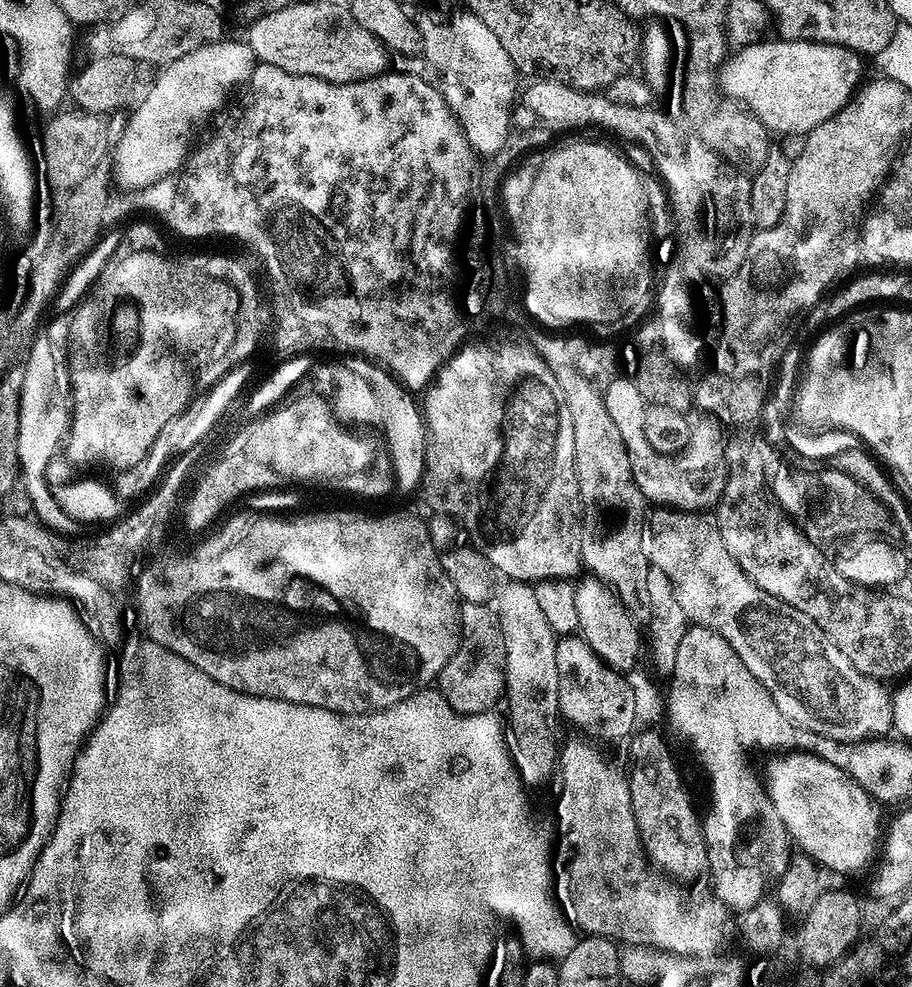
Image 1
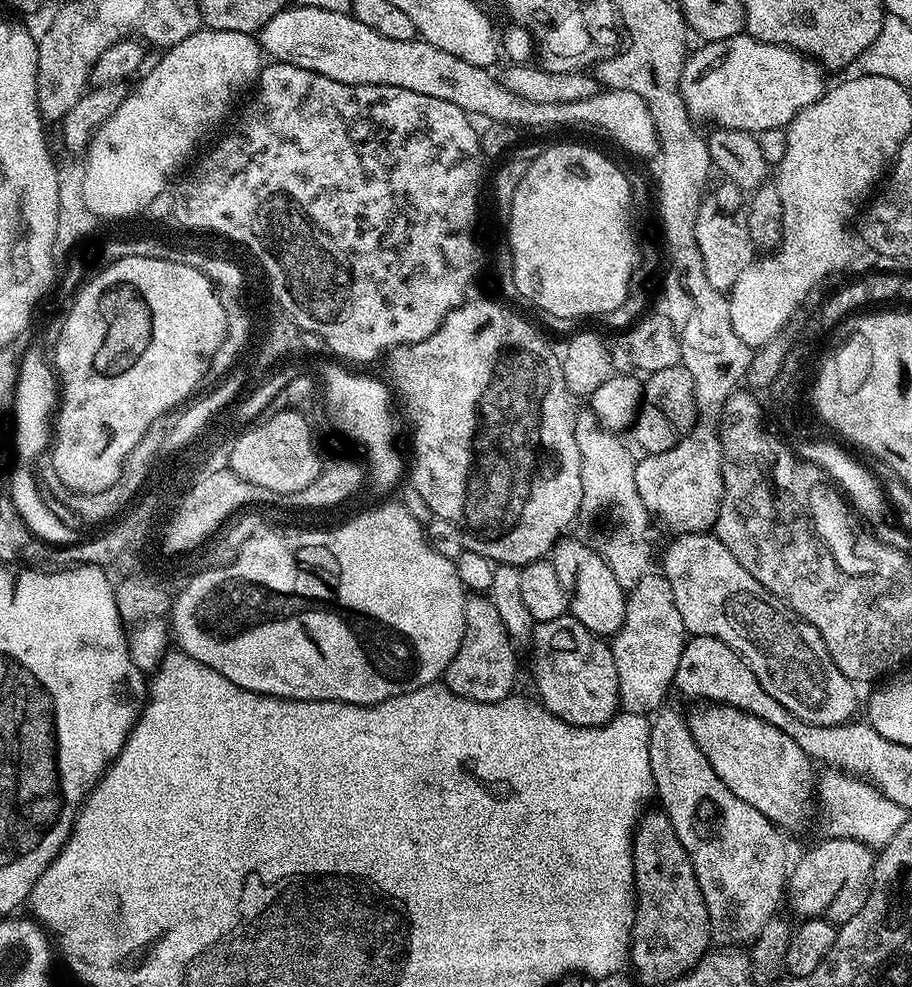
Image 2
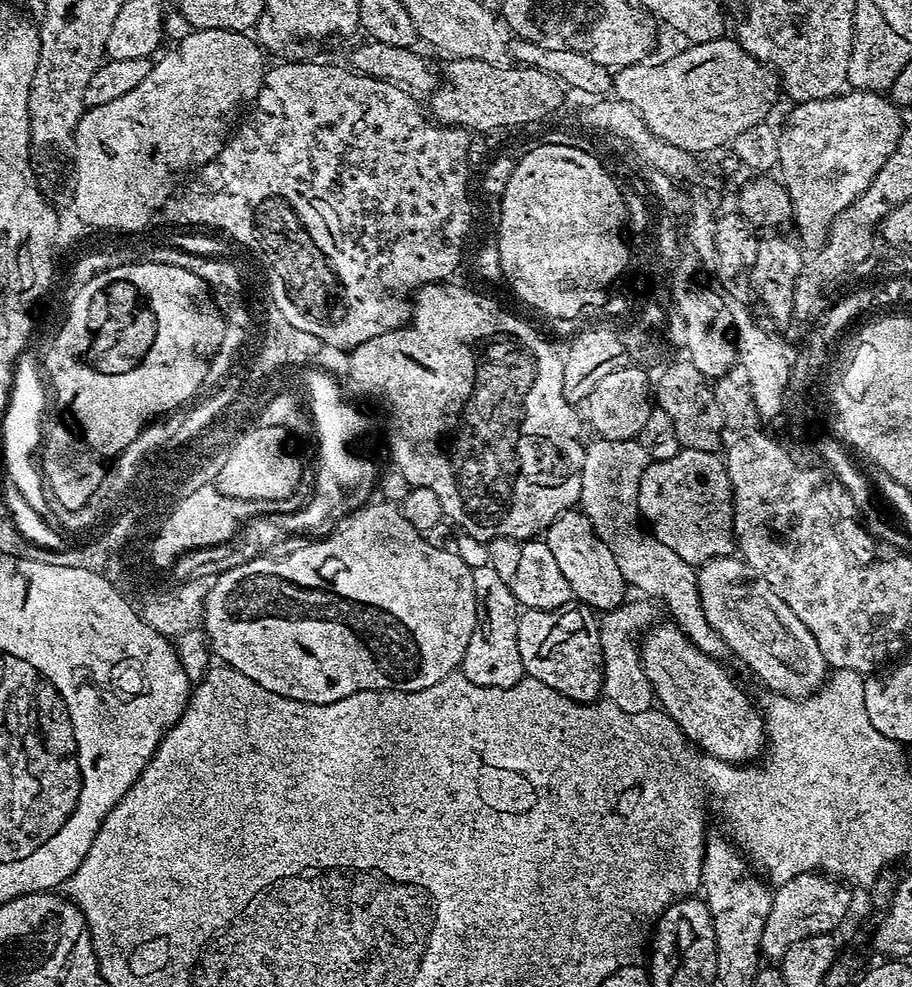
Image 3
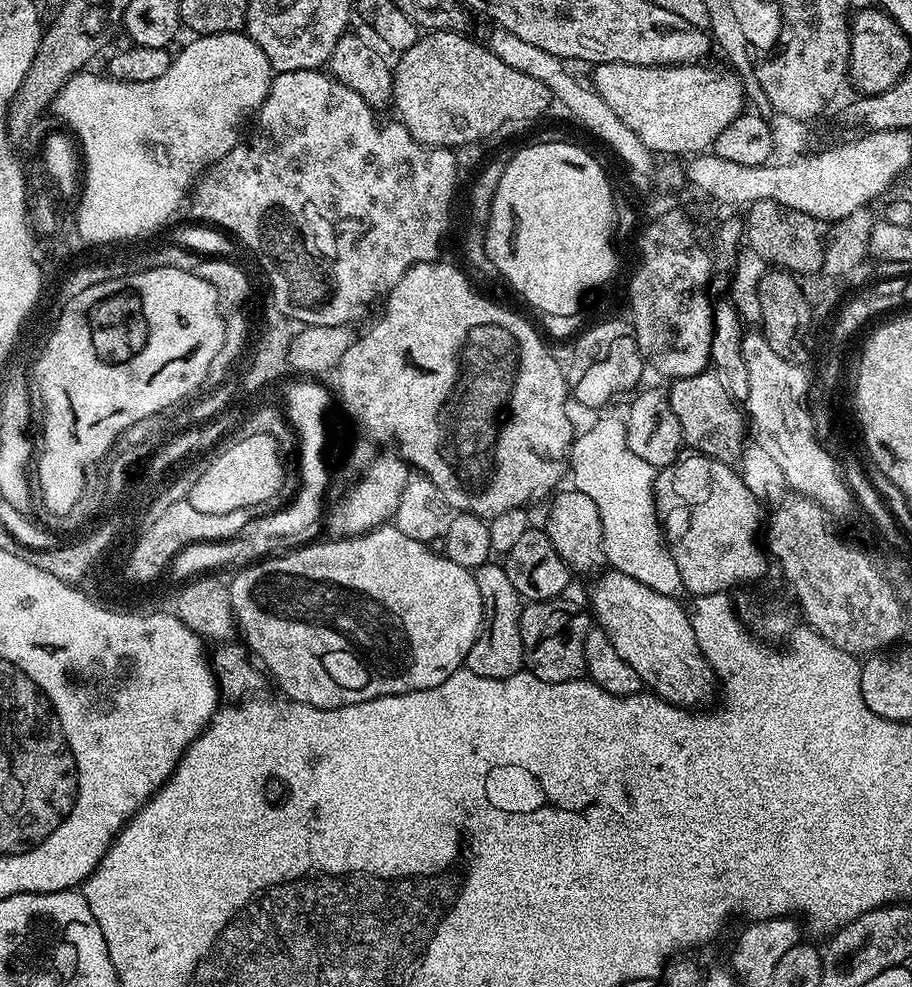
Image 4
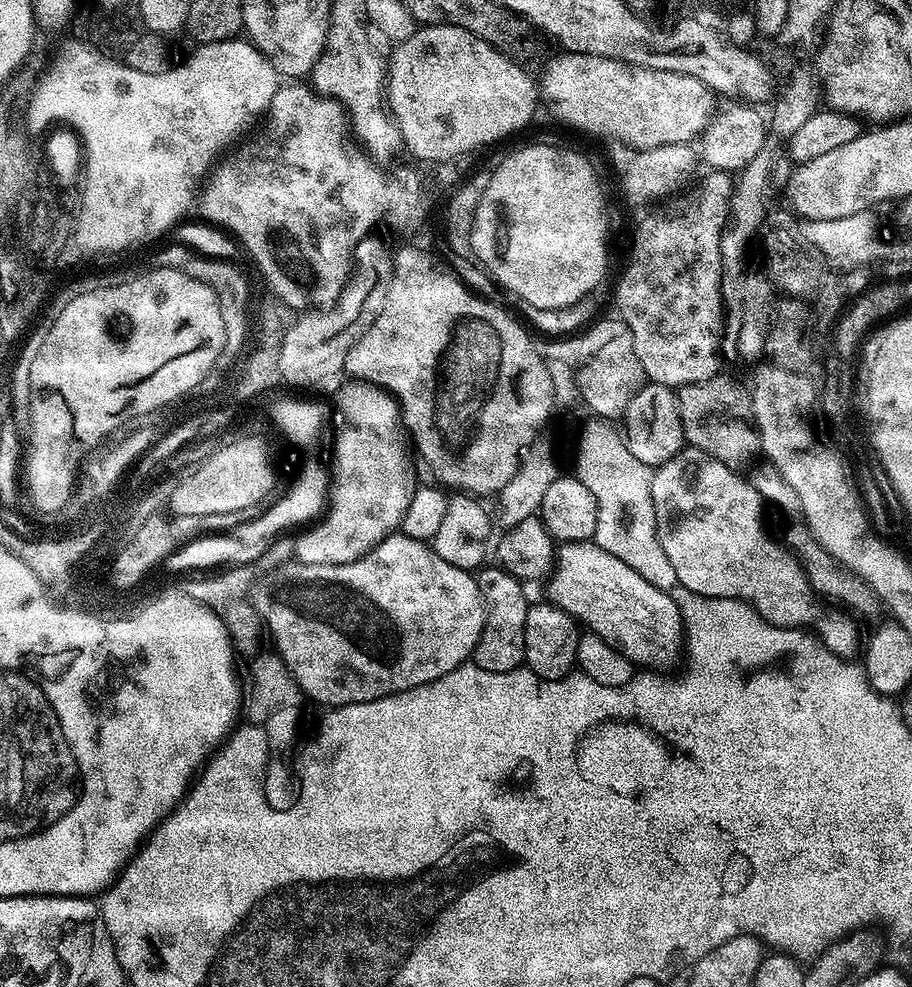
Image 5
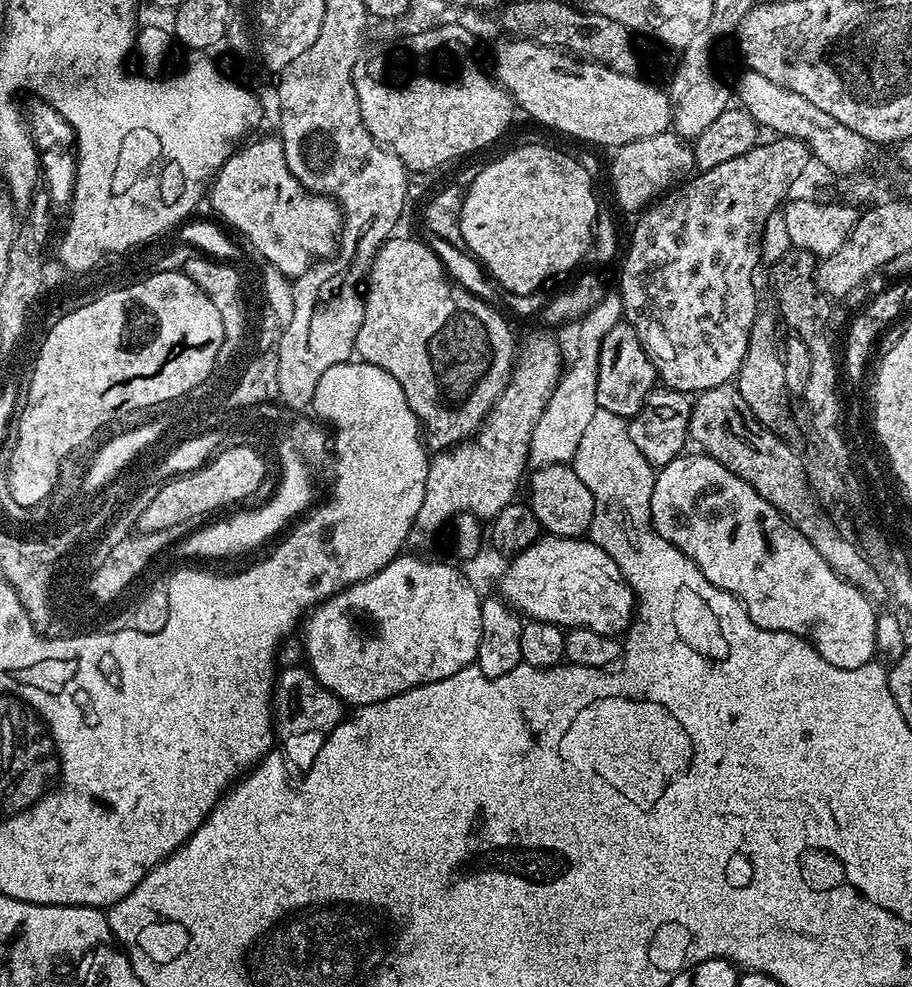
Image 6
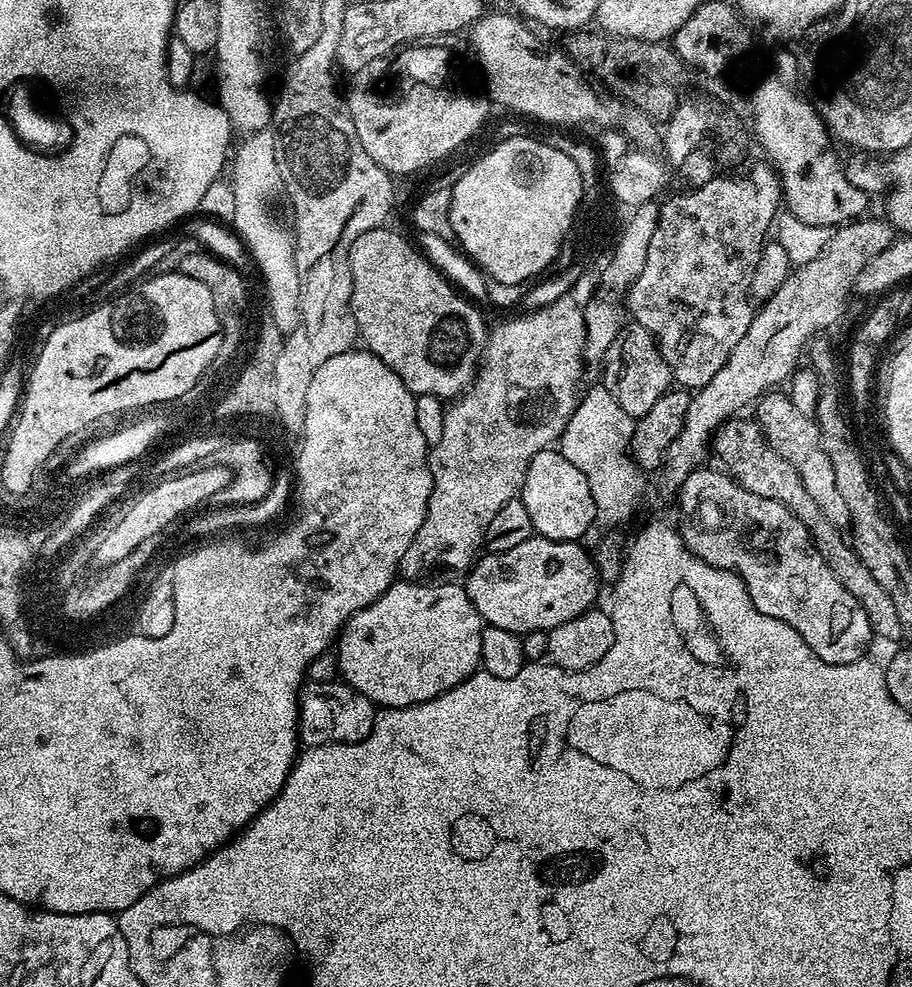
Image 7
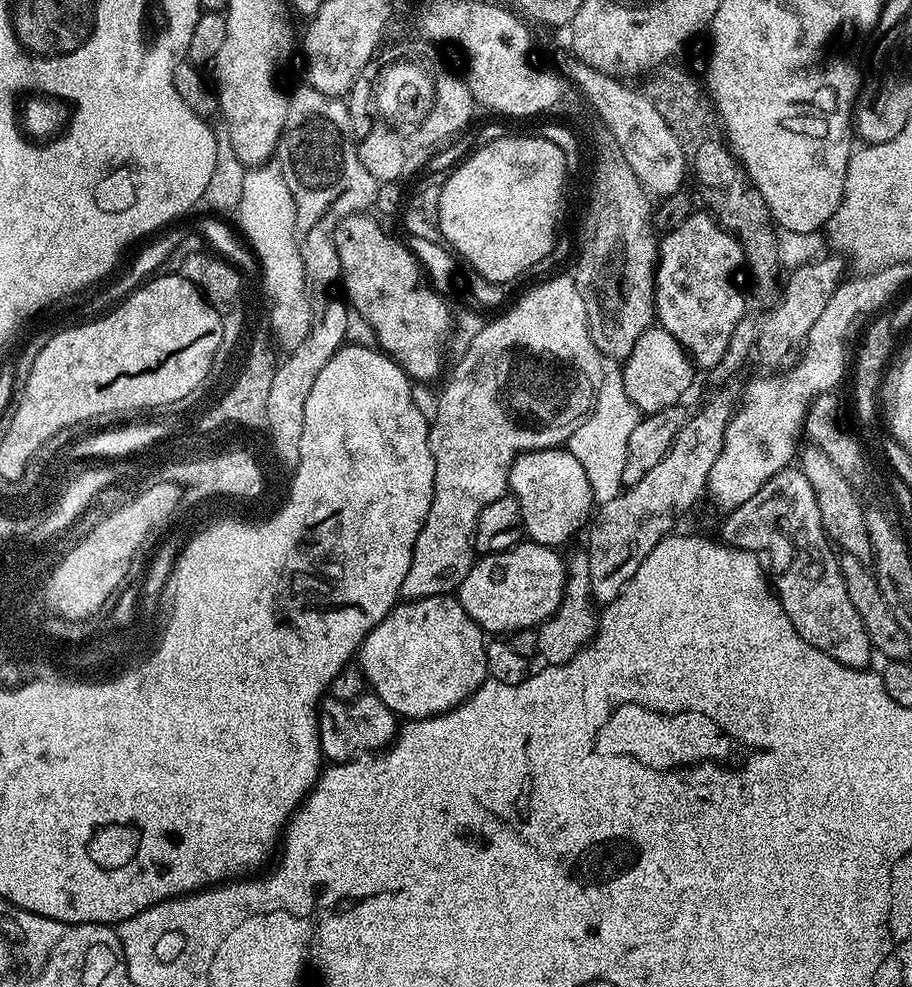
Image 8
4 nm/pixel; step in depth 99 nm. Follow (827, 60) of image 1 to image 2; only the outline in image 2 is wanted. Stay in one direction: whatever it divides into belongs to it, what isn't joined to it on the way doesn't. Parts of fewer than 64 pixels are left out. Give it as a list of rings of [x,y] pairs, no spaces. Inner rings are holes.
[[[741,34],[734,38],[726,38],[725,40],[710,40],[699,45],[701,48],[691,53],[688,59],[684,61],[684,69],[682,70],[682,78],[680,79],[680,93],[688,107],[688,113],[692,115],[693,121],[709,120],[709,125],[719,126],[722,128],[733,128],[734,130],[742,130],[759,134],[766,130],[774,130],[775,128],[787,129],[788,124],[795,116],[806,106],[810,106],[814,102],[818,102],[818,98],[823,96],[826,91],[826,83],[824,84],[825,69],[821,68],[817,61],[810,56],[805,56],[798,52],[793,52],[791,48],[782,46],[781,44],[764,44],[761,40],[756,40],[753,36]]]

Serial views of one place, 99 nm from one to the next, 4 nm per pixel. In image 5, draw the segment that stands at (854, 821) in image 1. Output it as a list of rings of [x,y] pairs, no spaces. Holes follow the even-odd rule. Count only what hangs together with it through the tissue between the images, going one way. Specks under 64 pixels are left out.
[[[595,542],[561,543],[554,567],[547,577],[547,584],[547,599],[551,603],[573,616],[577,625],[593,632],[610,646],[619,648],[633,665],[643,666],[648,670],[664,670],[667,669],[667,664],[675,662],[679,652],[681,655],[682,643],[686,638],[686,620],[683,615],[680,617],[680,608],[672,597],[673,593],[646,582],[646,578],[642,578],[638,570],[630,570],[630,566],[622,562],[622,558],[614,558],[614,554],[602,550],[602,546]]]

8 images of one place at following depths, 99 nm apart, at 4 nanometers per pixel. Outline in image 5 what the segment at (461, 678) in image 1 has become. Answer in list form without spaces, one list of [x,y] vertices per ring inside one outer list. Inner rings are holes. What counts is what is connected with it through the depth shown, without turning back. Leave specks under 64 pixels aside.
[[[499,566],[488,567],[481,567],[478,572],[480,593],[484,599],[484,629],[478,638],[474,662],[482,670],[505,672],[524,664],[524,631],[530,597],[524,593],[525,585],[515,576]]]

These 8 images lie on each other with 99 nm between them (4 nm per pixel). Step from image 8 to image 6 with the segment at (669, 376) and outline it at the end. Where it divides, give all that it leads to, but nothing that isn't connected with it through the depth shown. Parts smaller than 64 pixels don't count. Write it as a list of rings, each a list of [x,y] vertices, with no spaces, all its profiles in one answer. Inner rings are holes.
[[[621,322],[602,342],[597,372],[597,402],[599,408],[609,410],[624,419],[636,416],[646,398],[655,388],[656,367],[641,346],[637,332],[627,322]]]

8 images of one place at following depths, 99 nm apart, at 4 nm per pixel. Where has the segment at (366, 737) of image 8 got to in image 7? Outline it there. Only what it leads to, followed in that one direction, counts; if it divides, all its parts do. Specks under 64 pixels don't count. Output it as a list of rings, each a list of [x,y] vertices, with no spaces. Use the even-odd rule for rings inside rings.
[[[311,684],[303,685],[298,697],[300,723],[298,740],[308,748],[322,748],[325,744],[356,744],[372,733],[378,715],[377,705],[368,700],[349,684]]]

